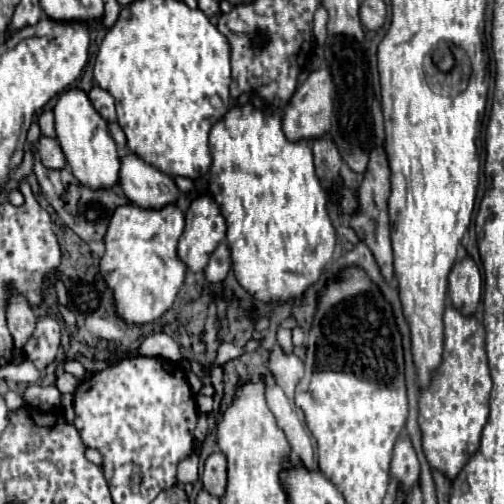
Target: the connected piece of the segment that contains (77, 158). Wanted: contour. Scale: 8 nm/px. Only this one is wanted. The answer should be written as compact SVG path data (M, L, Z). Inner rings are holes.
M68 89L62 93L54 105L54 125L56 125L56 139L64 151L64 157L74 173L74 177L92 187L114 187L118 183L120 171L120 155L116 143L108 131L108 123L98 115L92 107L88 93L82 89Z

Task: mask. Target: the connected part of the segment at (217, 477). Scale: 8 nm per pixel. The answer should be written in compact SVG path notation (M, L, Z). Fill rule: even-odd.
M214 451L206 459L202 483L210 495L214 495L214 497L224 495L224 491L226 491L226 457L222 451Z

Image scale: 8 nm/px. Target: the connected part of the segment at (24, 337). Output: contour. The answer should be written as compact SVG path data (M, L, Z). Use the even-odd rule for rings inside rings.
M14 295L8 305L8 329L14 337L16 349L22 349L28 343L30 335L34 333L34 325L36 325L36 315L32 307L26 303L24 297Z

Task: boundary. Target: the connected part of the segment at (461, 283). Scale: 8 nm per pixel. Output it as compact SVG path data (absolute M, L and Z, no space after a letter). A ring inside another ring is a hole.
M470 255L456 261L448 275L448 295L462 315L472 315L480 303L480 271Z

